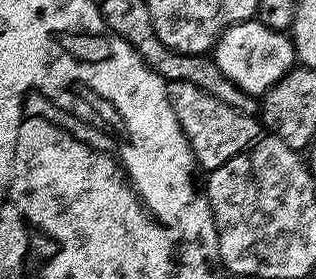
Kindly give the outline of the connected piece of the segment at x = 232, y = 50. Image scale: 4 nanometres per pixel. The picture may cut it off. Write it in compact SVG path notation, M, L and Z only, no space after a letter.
M258 19L241 21L228 27L214 44L212 56L216 67L246 93L264 95L296 65L294 42L285 32L263 25Z

